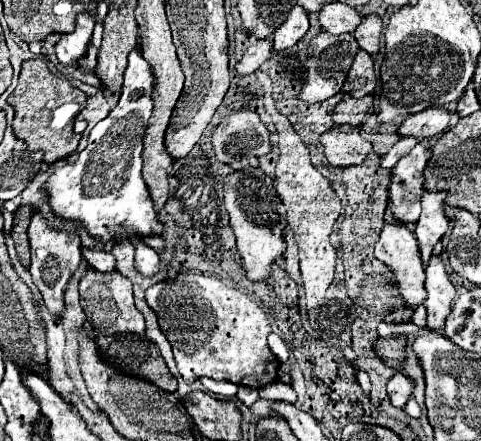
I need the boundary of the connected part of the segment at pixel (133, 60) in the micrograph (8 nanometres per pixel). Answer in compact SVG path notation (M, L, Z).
M141 46L129 54L121 98L111 114L101 120L89 134L89 144L75 160L67 160L41 186L51 212L63 222L83 226L99 242L135 242L145 236L159 236L163 222L157 218L147 184L141 176L143 134L153 112L153 90L157 86L155 70L145 60Z

